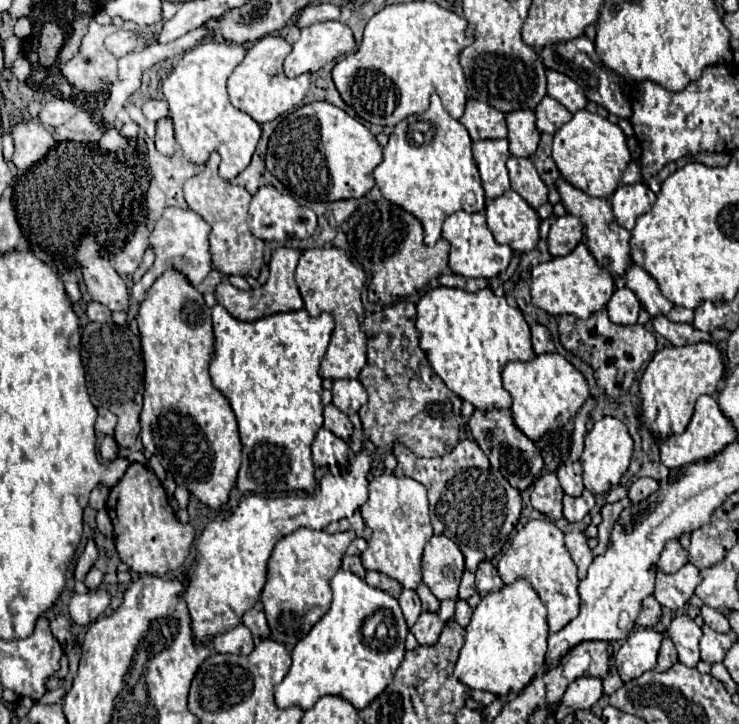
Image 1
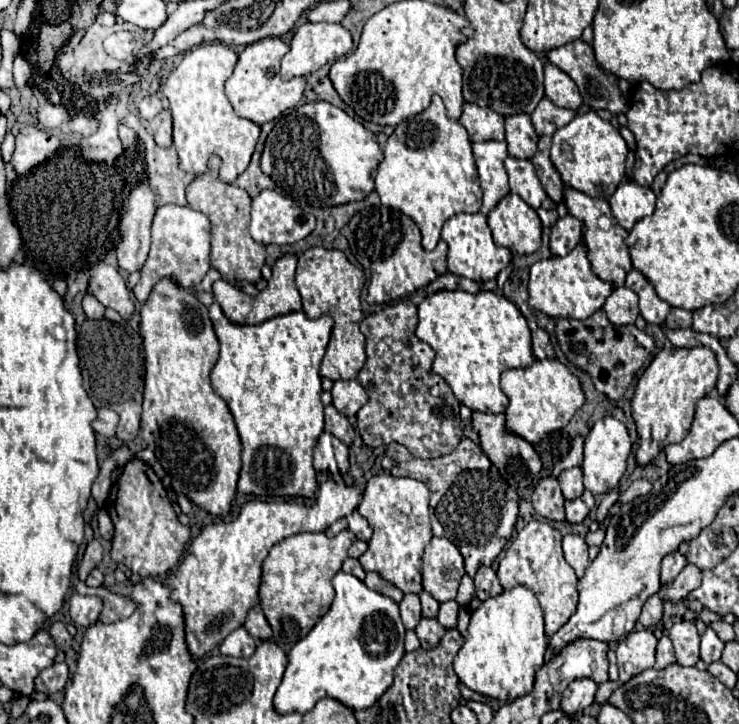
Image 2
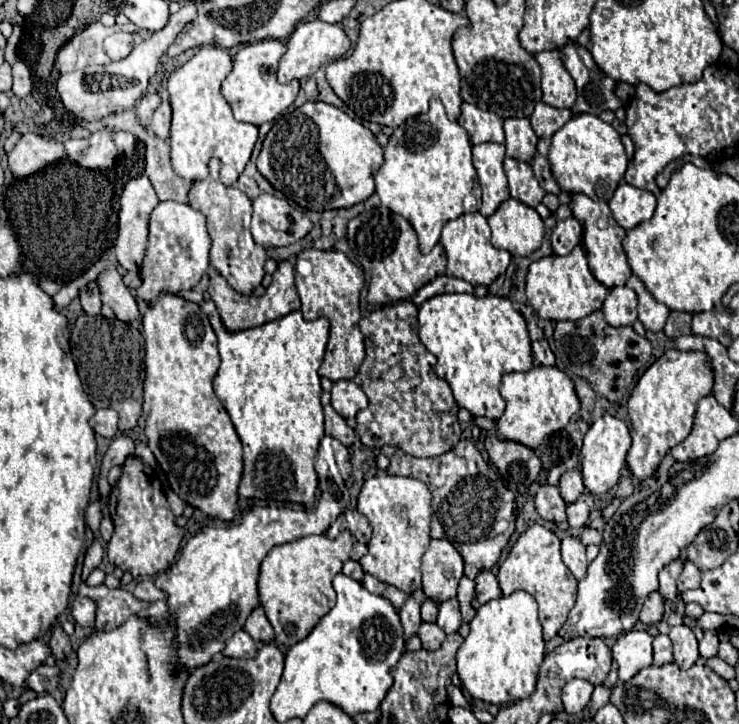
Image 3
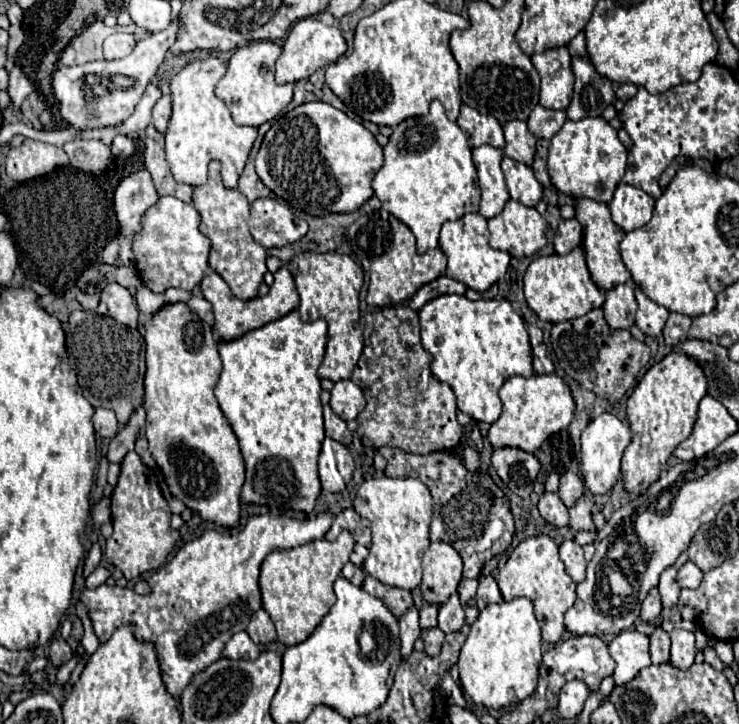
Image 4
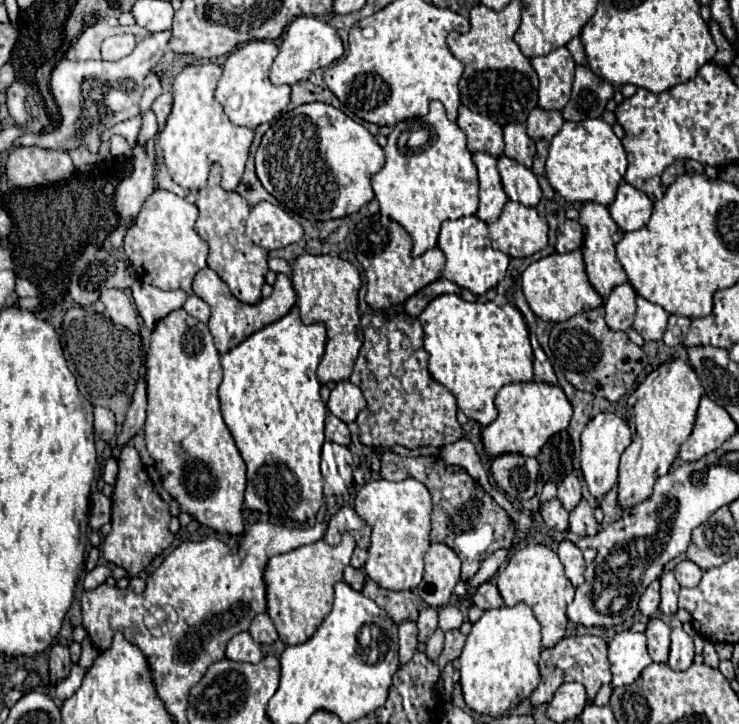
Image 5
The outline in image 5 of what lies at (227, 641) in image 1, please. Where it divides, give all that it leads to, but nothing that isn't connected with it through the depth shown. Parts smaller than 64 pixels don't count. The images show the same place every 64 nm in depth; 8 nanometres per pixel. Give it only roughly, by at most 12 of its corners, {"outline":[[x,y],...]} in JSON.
{"outline":[[248,632],[232,636],[226,658],[260,662],[264,652]]}

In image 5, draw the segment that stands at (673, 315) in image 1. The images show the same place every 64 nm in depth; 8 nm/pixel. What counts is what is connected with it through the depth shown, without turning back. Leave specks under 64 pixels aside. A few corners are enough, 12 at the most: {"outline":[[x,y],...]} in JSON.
{"outline":[[670,316],[664,334],[666,346],[676,346],[684,340],[690,320]]}

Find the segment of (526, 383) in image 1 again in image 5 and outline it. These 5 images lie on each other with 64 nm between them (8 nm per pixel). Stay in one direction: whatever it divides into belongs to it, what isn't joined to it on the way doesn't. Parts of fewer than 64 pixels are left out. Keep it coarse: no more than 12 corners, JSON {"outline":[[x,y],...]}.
{"outline":[[508,384],[480,434],[488,460],[534,458],[568,428],[560,386]]}

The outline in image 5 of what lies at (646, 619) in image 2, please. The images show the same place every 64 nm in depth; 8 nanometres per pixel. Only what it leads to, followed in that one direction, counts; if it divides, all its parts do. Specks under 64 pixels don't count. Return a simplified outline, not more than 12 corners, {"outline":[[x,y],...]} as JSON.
{"outline":[[660,578],[640,596],[640,612],[650,618],[660,604]]}

